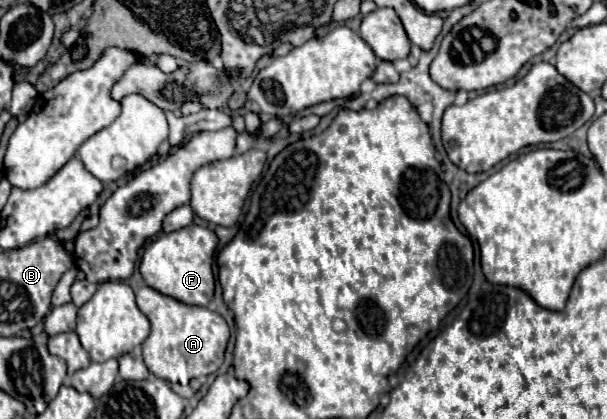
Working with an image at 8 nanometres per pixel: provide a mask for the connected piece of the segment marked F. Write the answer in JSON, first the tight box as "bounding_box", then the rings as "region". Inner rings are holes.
{"bounding_box":[140,223,218,307],"region":[[[194,223],[172,233],[162,233],[160,237],[152,239],[146,245],[140,261],[140,273],[152,289],[168,297],[174,297],[186,305],[206,307],[214,297],[212,261],[214,261],[216,245],[218,245],[216,233],[210,231],[208,227],[194,225]]]}

